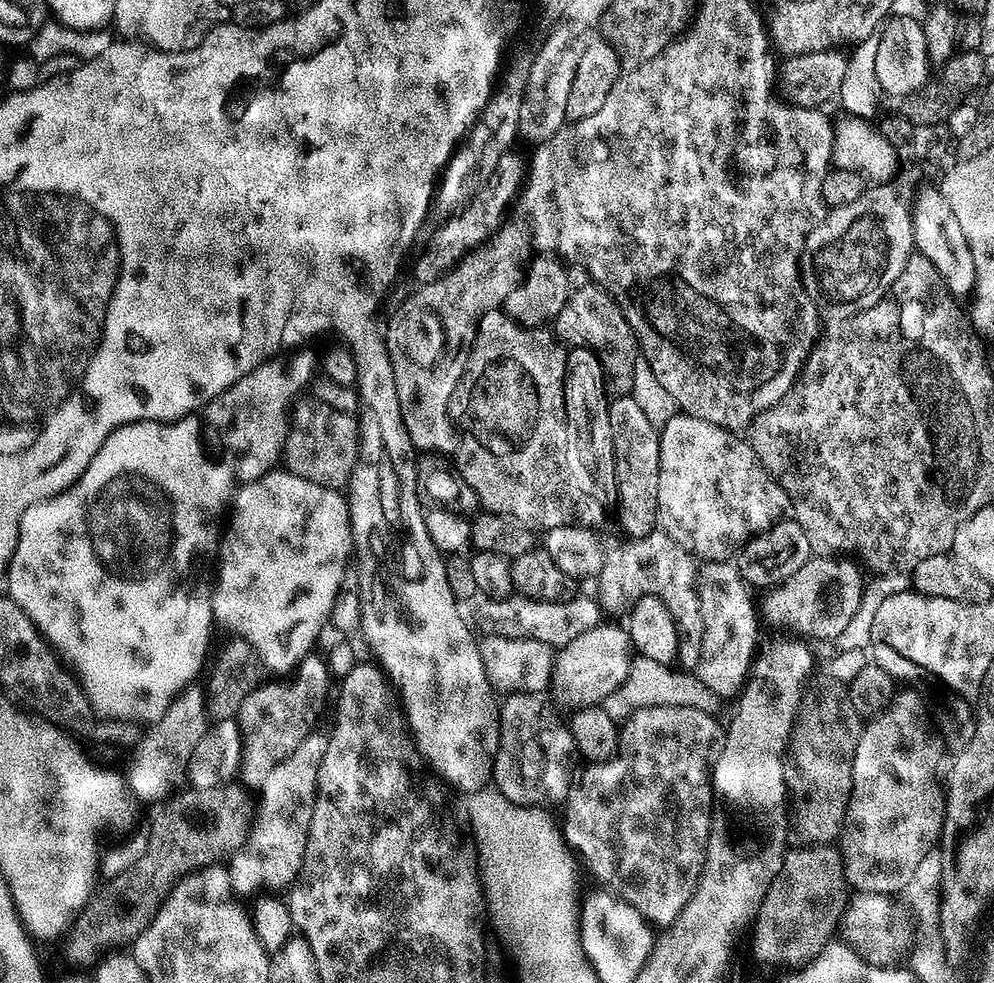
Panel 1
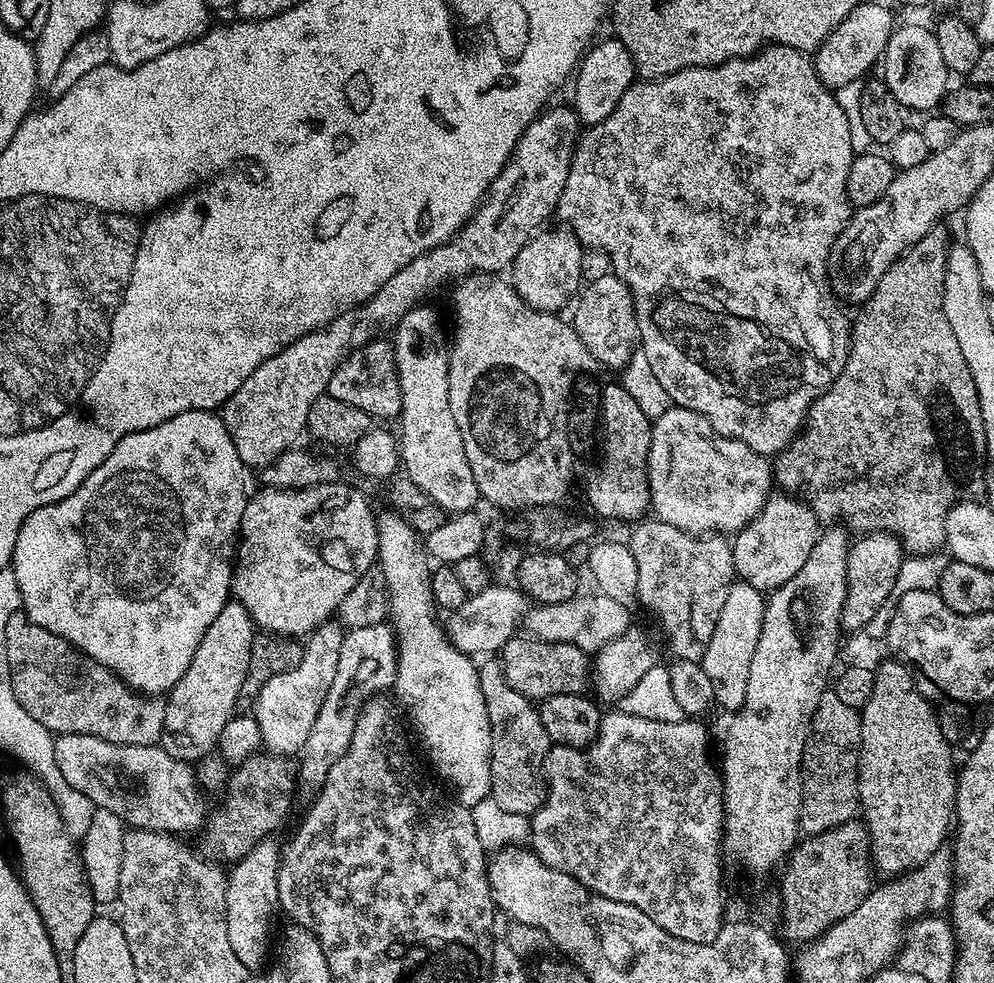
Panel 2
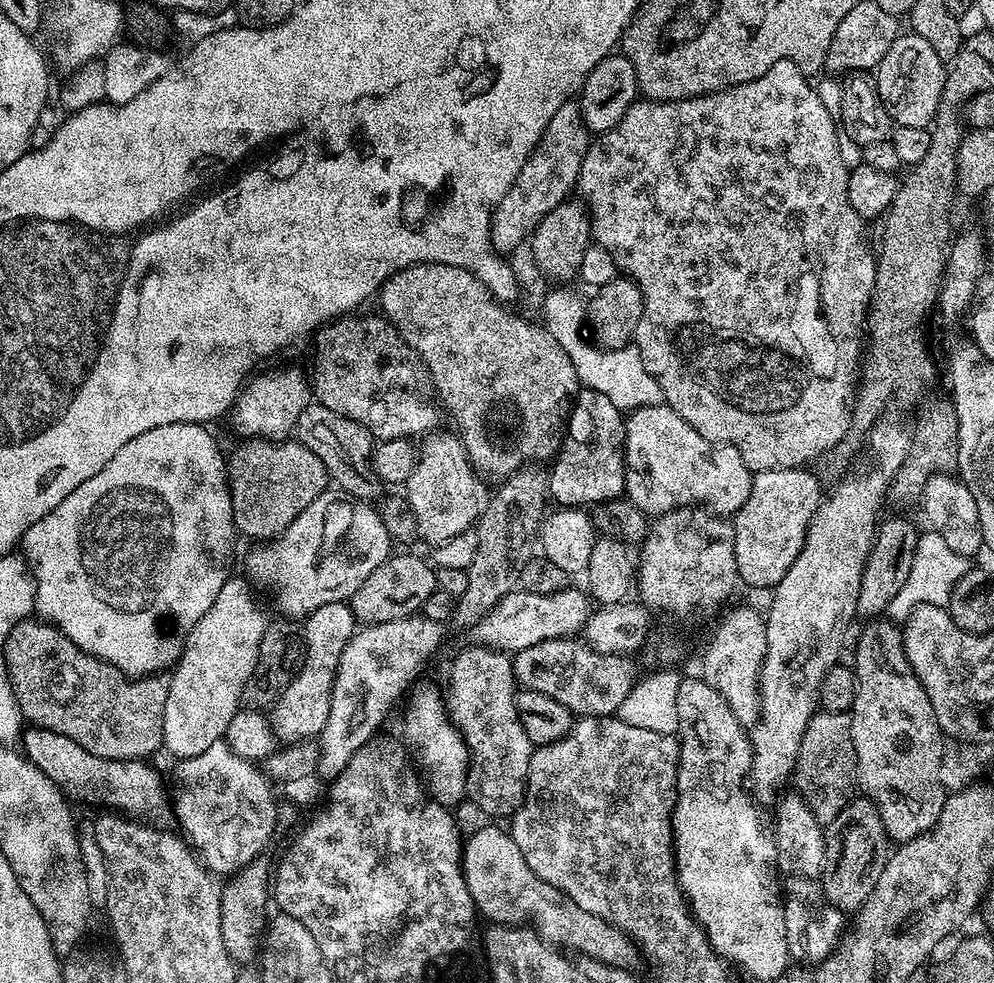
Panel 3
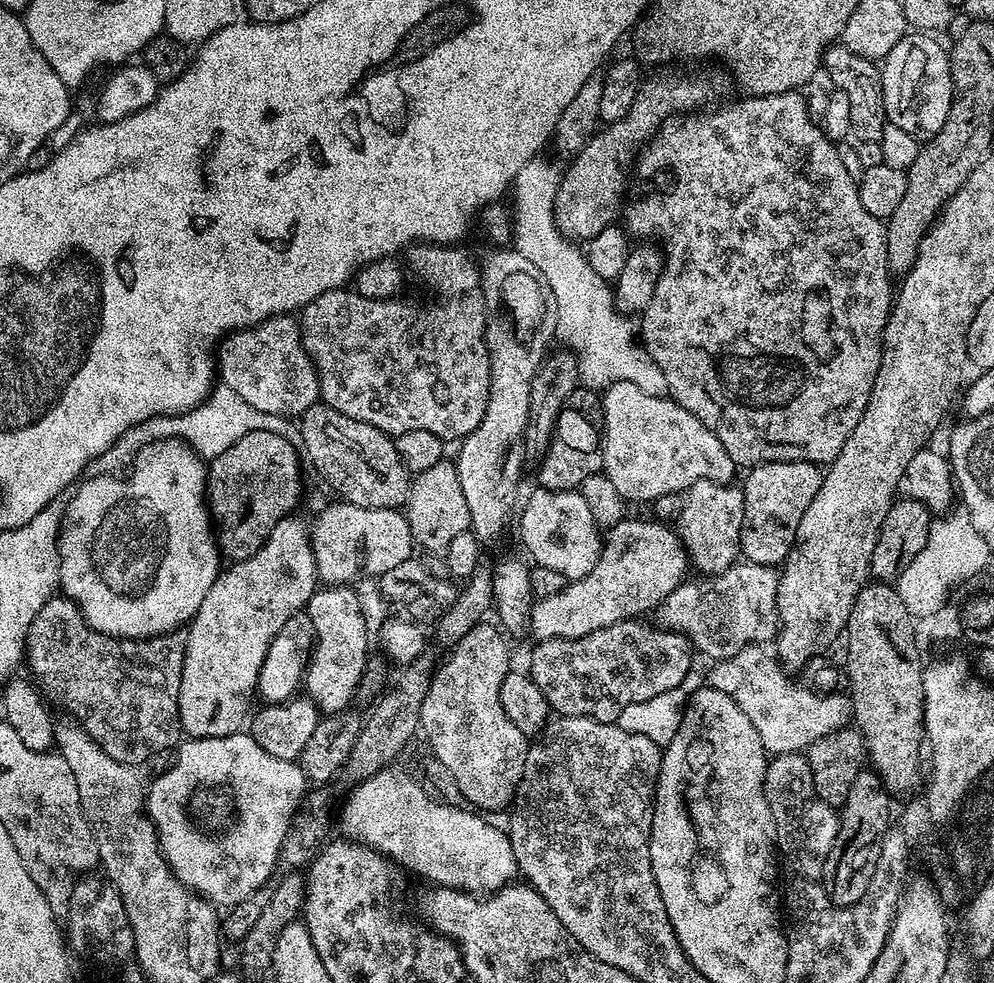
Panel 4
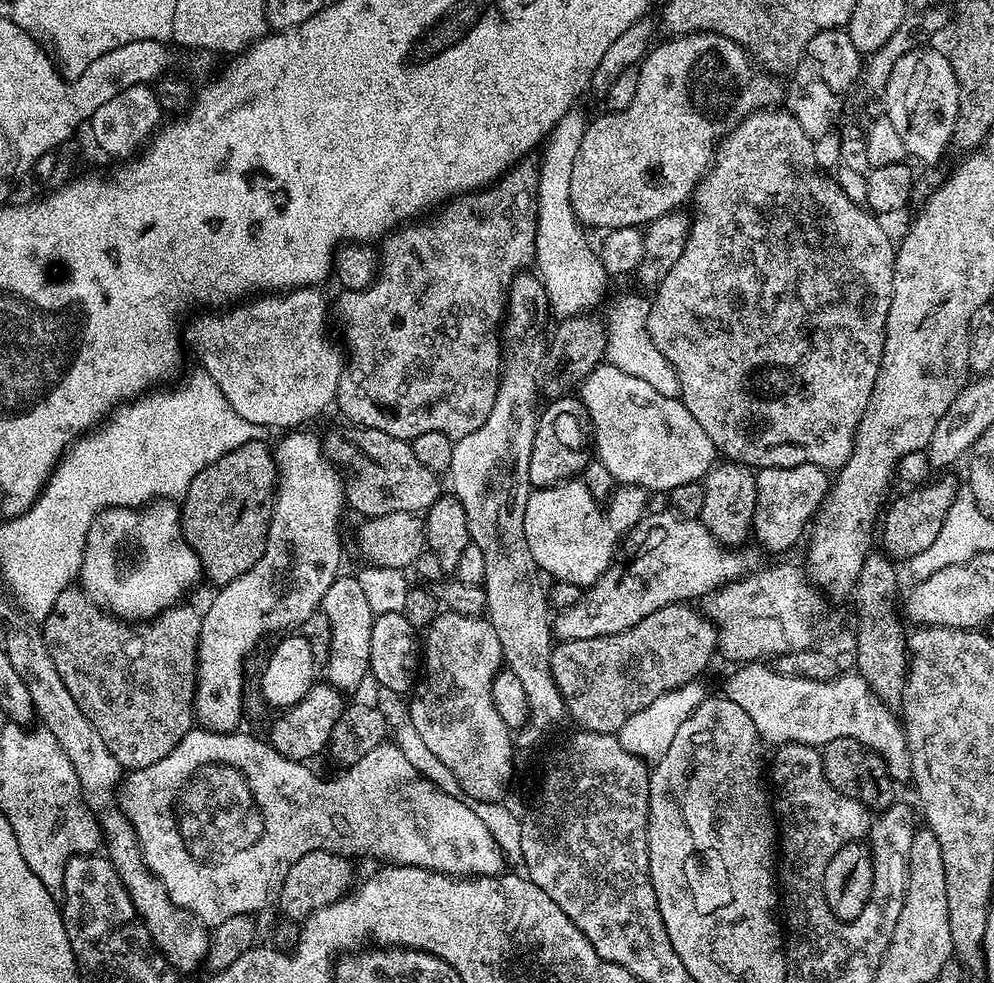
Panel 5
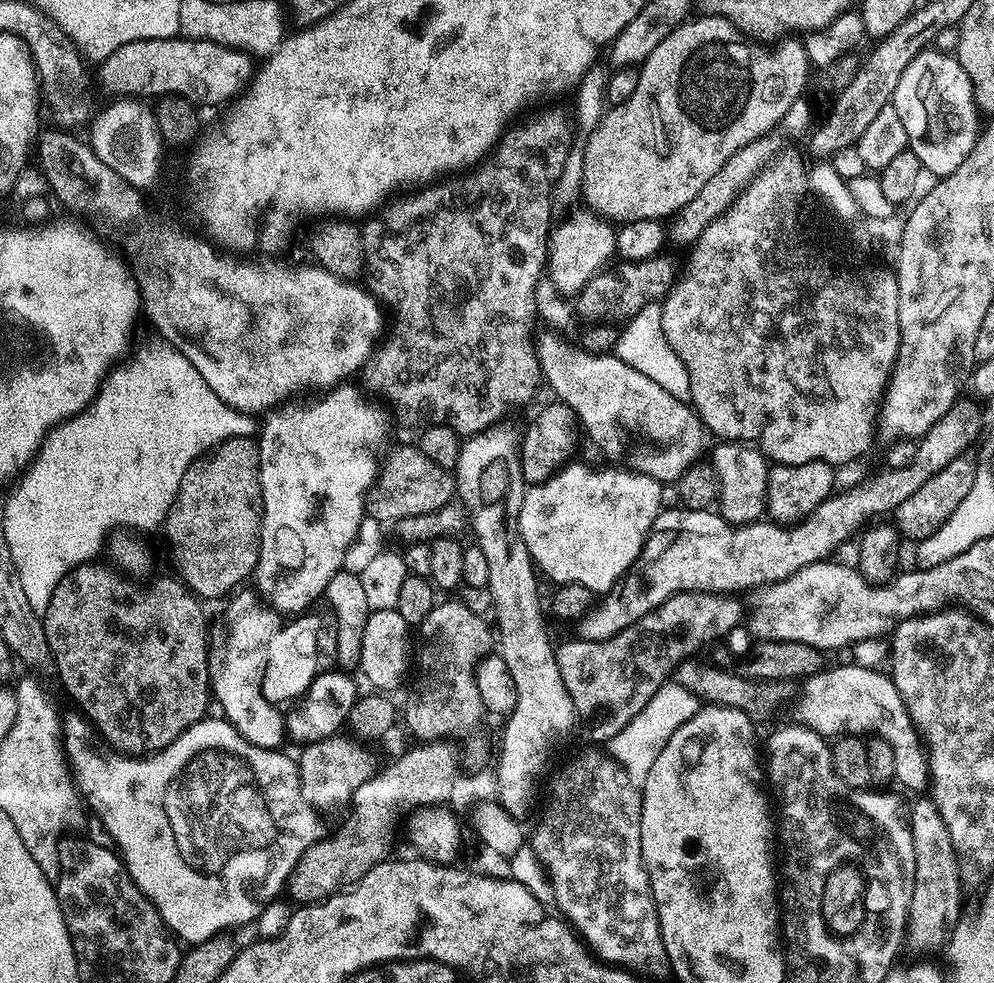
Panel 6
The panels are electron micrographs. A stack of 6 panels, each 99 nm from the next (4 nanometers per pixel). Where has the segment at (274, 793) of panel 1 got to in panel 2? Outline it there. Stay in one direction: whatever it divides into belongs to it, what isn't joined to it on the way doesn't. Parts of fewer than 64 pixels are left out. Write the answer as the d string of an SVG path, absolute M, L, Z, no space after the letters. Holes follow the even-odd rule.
M387 623L362 626L360 629L349 628L344 633L342 650L338 654L338 666L334 674L334 682L330 682L330 690L322 702L322 710L318 710L318 718L314 718L314 726L306 738L304 747L298 756L298 780L312 790L324 787L326 774L330 774L330 766L342 758L348 749L350 738L354 734L356 719L365 700L380 693L387 693L396 683L396 634Z

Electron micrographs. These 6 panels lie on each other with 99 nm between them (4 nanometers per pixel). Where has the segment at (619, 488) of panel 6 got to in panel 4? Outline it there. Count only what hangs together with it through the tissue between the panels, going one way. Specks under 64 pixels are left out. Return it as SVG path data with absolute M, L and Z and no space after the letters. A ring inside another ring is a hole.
M545 488L536 493L524 504L524 513L520 516L520 536L524 539L524 548L536 559L535 563L546 570L558 570L569 582L580 580L594 570L600 557L602 532L596 529L596 516L583 496L583 491L551 492Z

